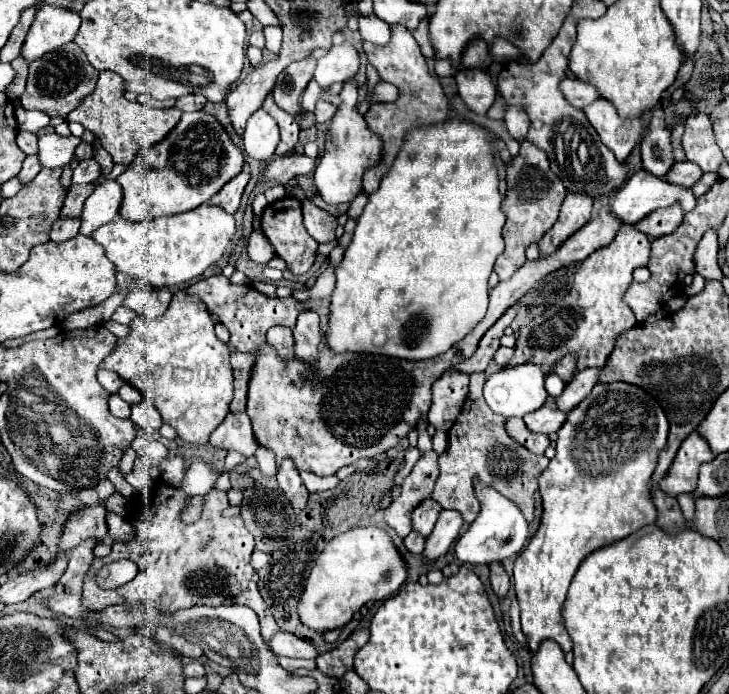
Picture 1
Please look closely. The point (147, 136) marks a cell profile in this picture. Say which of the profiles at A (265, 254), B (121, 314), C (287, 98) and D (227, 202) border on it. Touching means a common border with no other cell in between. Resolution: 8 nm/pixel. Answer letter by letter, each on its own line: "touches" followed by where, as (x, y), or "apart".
A: apart
B: apart
C: apart
D: apart

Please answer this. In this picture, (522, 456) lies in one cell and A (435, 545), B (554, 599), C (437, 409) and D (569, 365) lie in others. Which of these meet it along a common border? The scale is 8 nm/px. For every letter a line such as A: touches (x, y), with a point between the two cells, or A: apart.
A: touches (457, 510)
B: touches (542, 473)
C: touches (461, 404)
D: apart

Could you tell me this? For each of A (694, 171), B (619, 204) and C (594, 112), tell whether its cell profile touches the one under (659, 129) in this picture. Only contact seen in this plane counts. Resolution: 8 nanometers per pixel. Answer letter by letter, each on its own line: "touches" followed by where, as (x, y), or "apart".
A: touches (669, 169)
B: touches (652, 173)
C: touches (643, 135)

